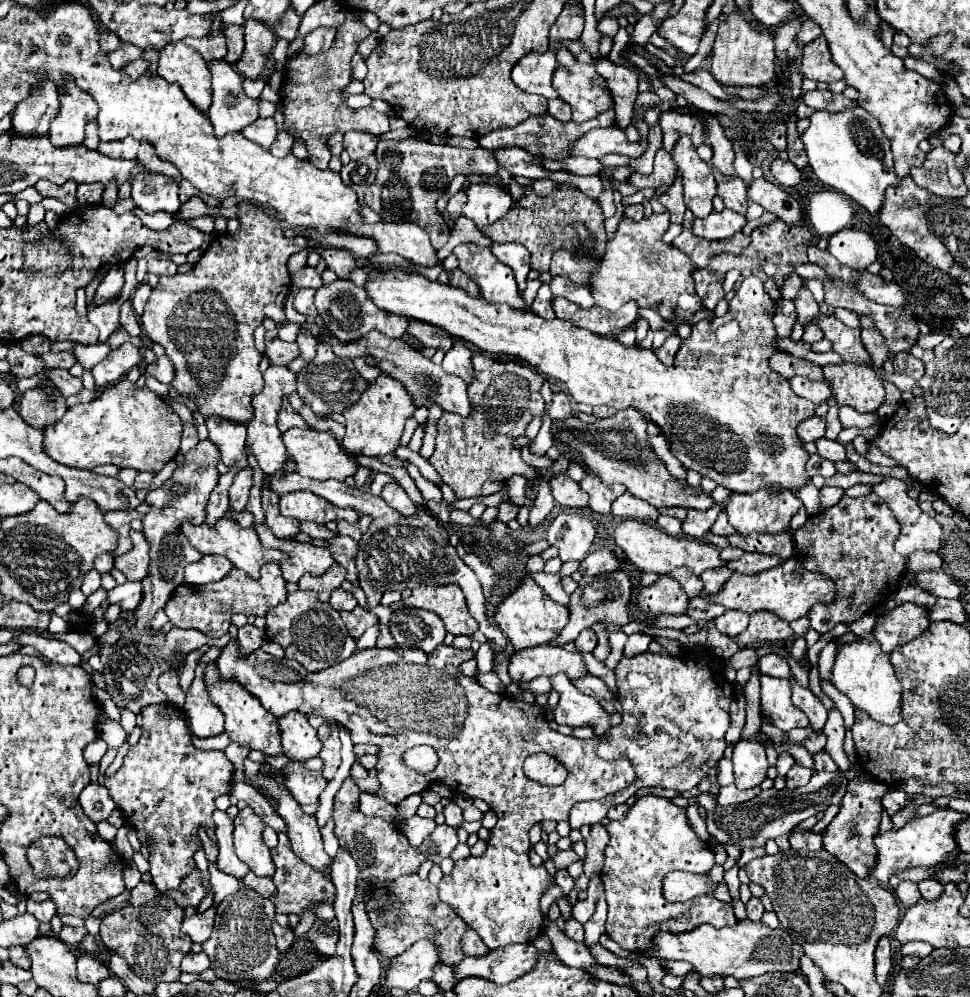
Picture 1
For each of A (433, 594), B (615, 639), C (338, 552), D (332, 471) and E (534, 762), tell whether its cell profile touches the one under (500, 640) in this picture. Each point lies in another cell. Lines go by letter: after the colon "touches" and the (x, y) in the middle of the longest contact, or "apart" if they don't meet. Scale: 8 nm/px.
A: touches (461, 591)
B: apart
C: touches (356, 564)
D: touches (317, 479)
E: apart

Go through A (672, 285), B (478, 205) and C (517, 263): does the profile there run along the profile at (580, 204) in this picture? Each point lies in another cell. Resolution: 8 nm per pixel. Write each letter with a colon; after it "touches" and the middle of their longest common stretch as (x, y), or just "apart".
A: touches (591, 233)
B: touches (498, 219)
C: touches (517, 243)

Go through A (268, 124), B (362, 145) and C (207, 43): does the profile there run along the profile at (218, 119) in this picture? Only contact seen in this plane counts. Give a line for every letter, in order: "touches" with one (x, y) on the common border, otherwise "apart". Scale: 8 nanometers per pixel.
A: touches (249, 124)
B: apart
C: touches (215, 58)

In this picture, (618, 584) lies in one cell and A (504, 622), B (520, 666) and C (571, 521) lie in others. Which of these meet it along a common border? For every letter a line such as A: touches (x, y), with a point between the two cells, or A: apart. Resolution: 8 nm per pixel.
A: touches (563, 628)
B: touches (553, 646)
C: apart

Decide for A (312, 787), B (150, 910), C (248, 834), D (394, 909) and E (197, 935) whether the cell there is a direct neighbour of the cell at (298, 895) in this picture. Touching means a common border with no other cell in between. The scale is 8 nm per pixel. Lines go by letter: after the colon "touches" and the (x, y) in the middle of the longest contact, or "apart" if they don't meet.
A: apart
B: apart
C: touches (273, 862)
D: apart
E: apart

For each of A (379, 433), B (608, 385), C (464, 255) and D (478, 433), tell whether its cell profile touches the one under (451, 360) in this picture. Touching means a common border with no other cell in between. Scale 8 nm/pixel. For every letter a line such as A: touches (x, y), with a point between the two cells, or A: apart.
A: apart
B: touches (465, 342)
C: apart
D: touches (472, 368)

